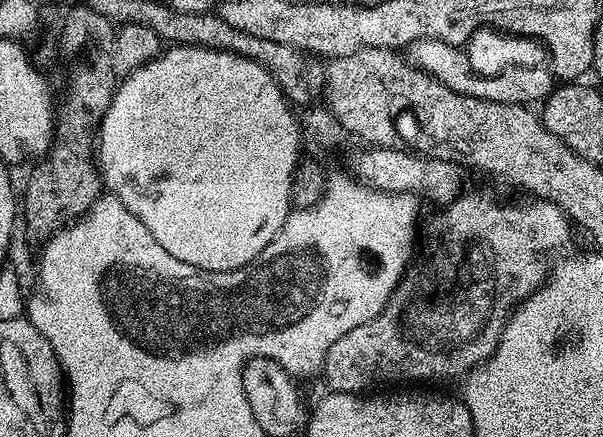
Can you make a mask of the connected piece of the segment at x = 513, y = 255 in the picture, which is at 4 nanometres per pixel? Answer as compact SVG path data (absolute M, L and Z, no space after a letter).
M469 190L460 193L459 197L446 203L440 209L443 211L436 216L436 242L435 247L431 250L431 259L428 262L421 263L420 266L412 265L408 269L407 273L400 280L398 288L391 293L391 298L385 304L385 308L376 318L361 324L361 328L353 328L353 332L345 332L345 336L341 336L341 340L337 340L337 344L333 344L333 348L329 348L321 371L321 378L327 381L326 389L328 391L336 394L362 395L364 392L367 392L363 390L369 389L370 386L383 386L386 382L419 382L422 378L460 377L459 379L462 379L464 375L482 366L490 358L492 352L497 348L499 337L503 334L508 318L511 317L511 311L519 303L526 300L534 290L538 290L544 282L548 281L549 265L547 266L547 253L550 250L559 250L562 246L569 245L571 242L571 230L573 231L573 223L563 213L561 207L555 202L546 200L527 200L531 202L523 203L498 202L491 194L482 194L479 190Z

